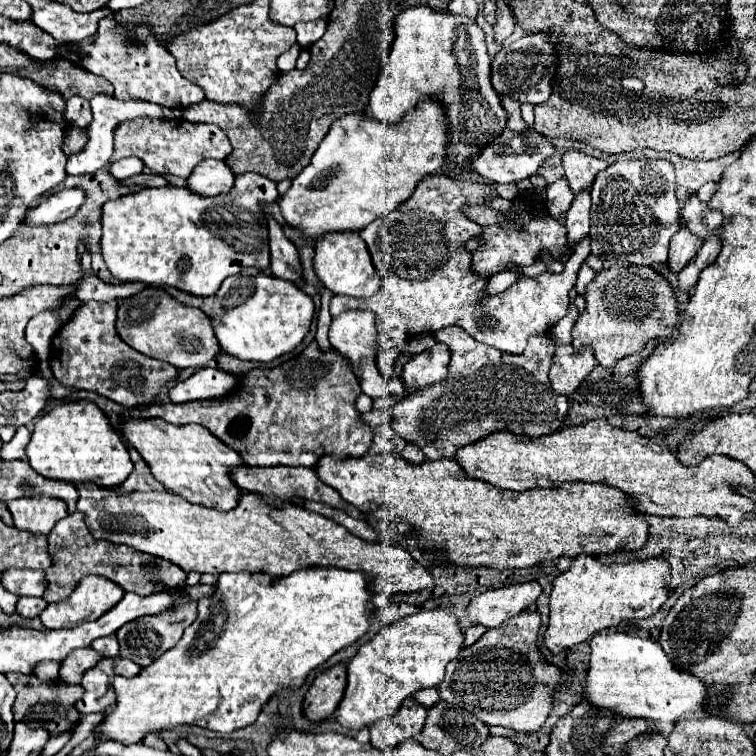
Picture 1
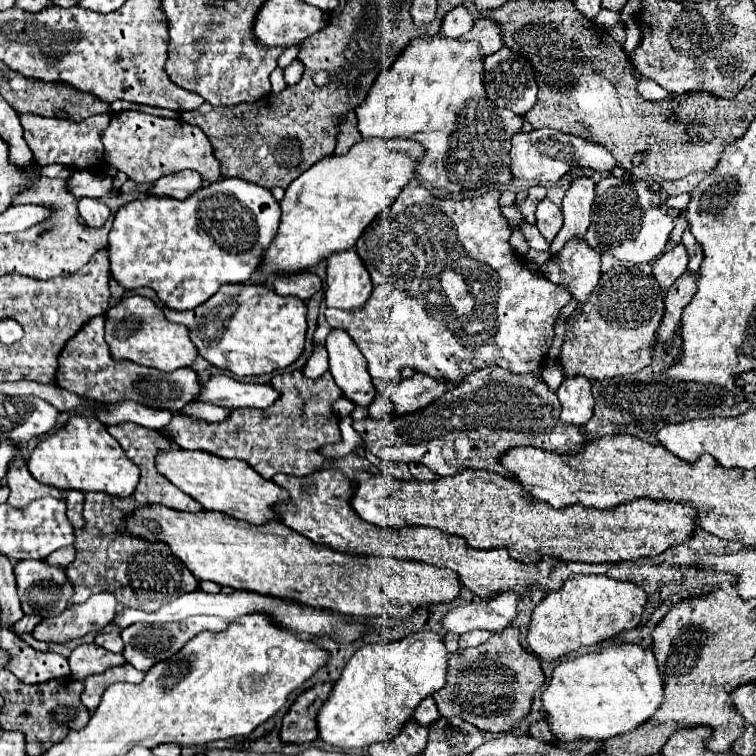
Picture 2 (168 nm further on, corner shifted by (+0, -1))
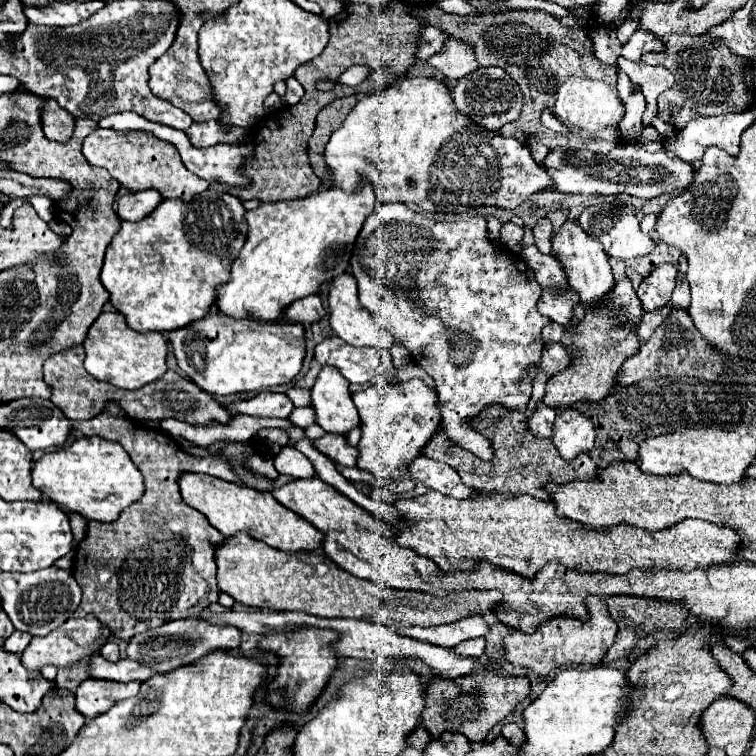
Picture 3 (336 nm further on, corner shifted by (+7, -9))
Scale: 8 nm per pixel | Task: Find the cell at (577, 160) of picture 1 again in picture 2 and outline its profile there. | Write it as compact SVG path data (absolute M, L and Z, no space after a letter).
M581 175L571 181L561 207L565 223L551 243L551 253L557 253L563 247L563 243L571 237L581 237L581 239L585 237L585 231L591 223L589 215L593 197L595 197L595 181L591 177Z

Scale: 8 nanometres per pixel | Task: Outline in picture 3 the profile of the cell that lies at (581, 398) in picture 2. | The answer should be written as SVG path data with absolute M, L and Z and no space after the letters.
M564 409L564 413L556 417L552 441L564 461L574 461L576 455L590 453L594 449L594 439L596 431L590 417L574 409Z

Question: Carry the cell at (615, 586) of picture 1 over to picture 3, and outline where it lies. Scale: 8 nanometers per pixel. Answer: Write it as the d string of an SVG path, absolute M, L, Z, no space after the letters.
M588 597L586 605L590 609L588 621L558 617L548 619L536 633L512 631L508 637L504 637L504 659L512 665L526 667L540 677L548 677L554 669L564 665L598 665L604 653L612 647L618 625L616 621L612 621L608 609L604 609L604 601L600 597Z

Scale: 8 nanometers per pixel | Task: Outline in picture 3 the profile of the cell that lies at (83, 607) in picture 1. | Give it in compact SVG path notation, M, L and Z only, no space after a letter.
M86 615L82 619L70 617L58 629L54 629L50 635L34 637L30 641L30 645L24 649L24 653L20 655L20 661L28 671L40 671L44 665L68 669L78 663L86 663L90 657L98 655L100 647L108 641L108 637L110 637L110 629L104 623L96 621L96 617L92 617L92 615Z

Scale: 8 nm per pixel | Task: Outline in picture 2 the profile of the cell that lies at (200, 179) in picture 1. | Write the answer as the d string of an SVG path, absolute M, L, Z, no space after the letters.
M181 171L181 173L173 173L155 181L149 193L159 193L159 195L167 195L167 197L175 197L183 201L191 197L195 191L199 191L201 187L205 187L205 179L201 177L201 173Z

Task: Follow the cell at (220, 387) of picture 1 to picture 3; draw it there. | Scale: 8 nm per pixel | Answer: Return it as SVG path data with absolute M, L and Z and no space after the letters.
M262 391L248 401L232 403L228 409L234 413L254 415L254 417L288 417L290 411L294 409L294 405L288 399L288 395L284 395L284 393Z

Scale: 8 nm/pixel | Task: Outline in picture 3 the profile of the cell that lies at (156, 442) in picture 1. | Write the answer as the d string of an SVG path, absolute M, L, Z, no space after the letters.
M184 473L180 475L180 493L182 499L206 515L212 527L216 527L224 537L234 537L236 533L244 531L256 541L264 541L274 549L296 553L296 551L318 551L322 547L324 533L318 531L312 523L302 519L300 515L292 513L284 505L280 505L270 491L258 489L238 489L228 481L220 481L212 475L200 473Z

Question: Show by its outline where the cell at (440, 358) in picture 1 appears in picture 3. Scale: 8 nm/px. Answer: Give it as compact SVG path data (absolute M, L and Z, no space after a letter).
M410 379L386 387L366 387L364 391L354 393L352 401L360 413L362 431L356 467L370 471L376 479L406 479L408 465L422 455L422 449L440 425L436 391L420 379Z

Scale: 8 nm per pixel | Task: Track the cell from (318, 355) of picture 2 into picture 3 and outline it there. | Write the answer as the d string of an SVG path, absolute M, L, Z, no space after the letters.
M292 387L290 391L286 391L286 395L290 397L290 401L292 401L296 407L306 407L308 401L310 401L310 391L300 391L298 387Z

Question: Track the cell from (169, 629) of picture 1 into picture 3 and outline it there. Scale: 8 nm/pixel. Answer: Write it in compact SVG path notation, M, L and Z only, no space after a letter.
M188 617L182 619L182 625L178 621L168 621L152 631L132 637L126 653L130 659L140 661L160 673L166 673L184 665L192 665L194 661L198 661L200 657L208 655L214 649L238 649L238 647L240 647L240 629L232 625L210 625L204 619Z

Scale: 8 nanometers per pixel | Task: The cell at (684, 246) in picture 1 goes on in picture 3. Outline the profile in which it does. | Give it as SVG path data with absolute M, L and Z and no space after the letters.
M666 263L654 269L646 279L642 279L636 295L640 297L644 311L656 311L668 305L674 287L676 287L676 265Z

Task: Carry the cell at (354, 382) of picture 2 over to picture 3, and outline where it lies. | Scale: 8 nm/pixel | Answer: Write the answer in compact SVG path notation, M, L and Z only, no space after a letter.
M322 369L312 387L312 409L316 423L334 435L346 435L358 425L358 413L348 391L348 383L336 369Z

